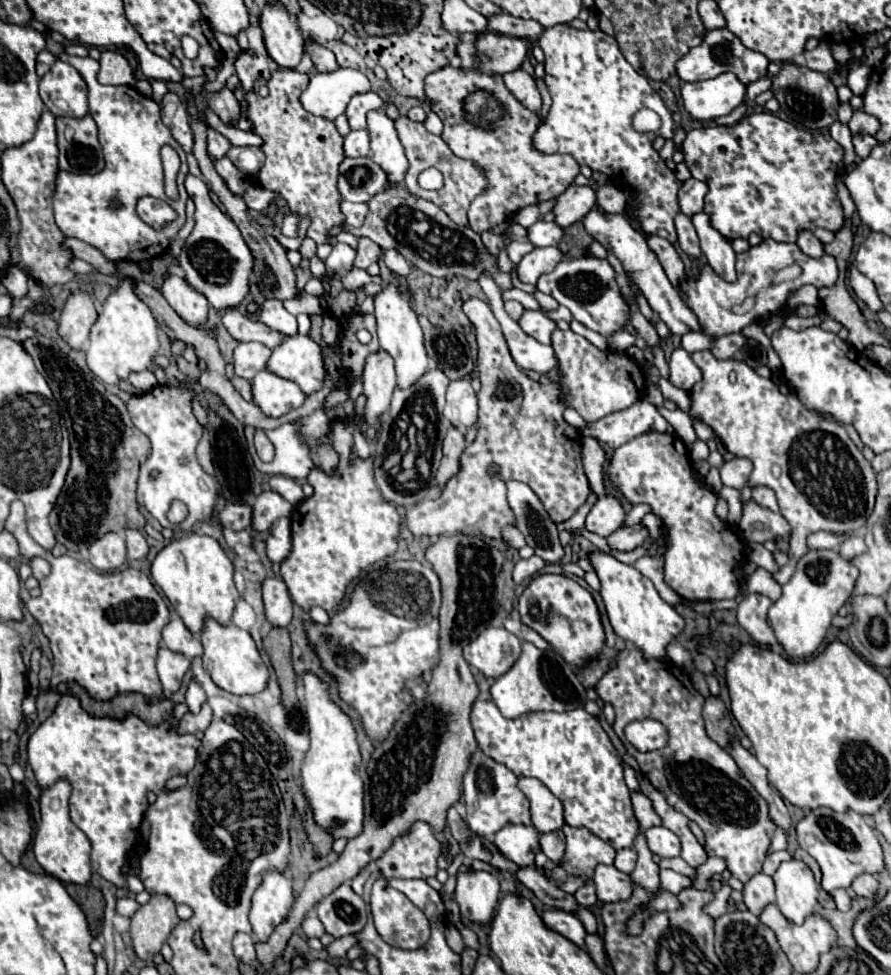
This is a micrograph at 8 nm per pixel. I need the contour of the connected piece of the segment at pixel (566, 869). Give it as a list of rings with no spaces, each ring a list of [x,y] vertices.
[[[566,825],[562,831],[566,836],[564,859],[543,871],[556,879],[558,887],[562,887],[566,893],[574,893],[580,885],[584,885],[584,879],[592,877],[598,863],[612,865],[616,851],[584,827],[576,829]]]

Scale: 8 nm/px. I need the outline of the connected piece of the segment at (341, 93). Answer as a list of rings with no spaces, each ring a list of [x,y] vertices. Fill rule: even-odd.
[[[340,67],[332,73],[314,73],[300,101],[310,113],[324,119],[336,119],[346,111],[346,105],[354,95],[368,91],[370,81],[364,73]]]

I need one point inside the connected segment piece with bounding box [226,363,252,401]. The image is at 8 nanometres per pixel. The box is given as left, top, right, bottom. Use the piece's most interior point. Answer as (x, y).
(244, 387)

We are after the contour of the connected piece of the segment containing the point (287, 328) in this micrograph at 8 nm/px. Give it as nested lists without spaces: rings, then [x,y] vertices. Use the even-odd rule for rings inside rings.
[[[264,301],[264,305],[260,305],[260,321],[264,325],[268,325],[274,331],[286,333],[286,335],[296,335],[298,333],[298,325],[296,325],[296,315],[288,313],[282,305],[282,301]]]

